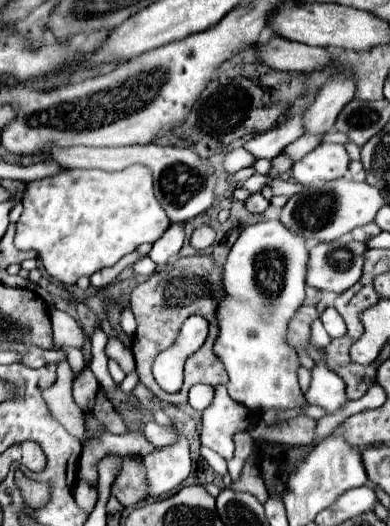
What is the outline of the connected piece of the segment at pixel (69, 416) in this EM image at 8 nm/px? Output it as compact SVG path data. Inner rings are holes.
M68 362L58 364L58 380L50 390L46 390L44 398L46 398L46 404L52 412L52 416L58 422L66 424L66 428L72 436L76 436L80 442L84 442L82 410L72 400L72 380L74 380L74 376L72 376Z

